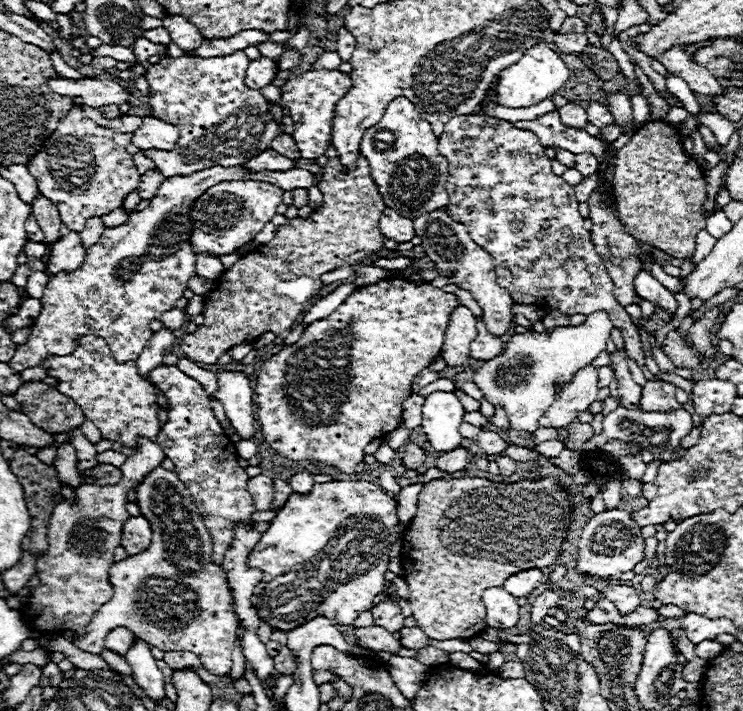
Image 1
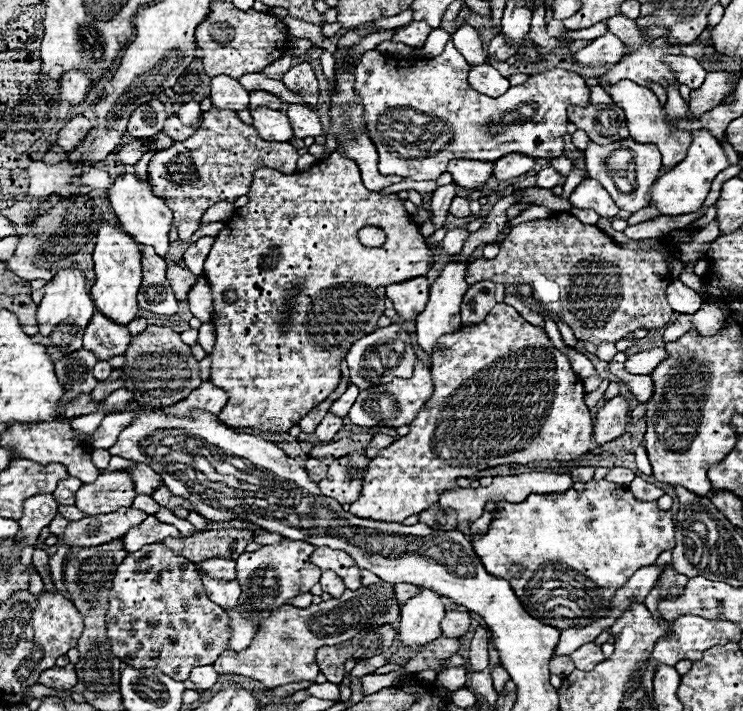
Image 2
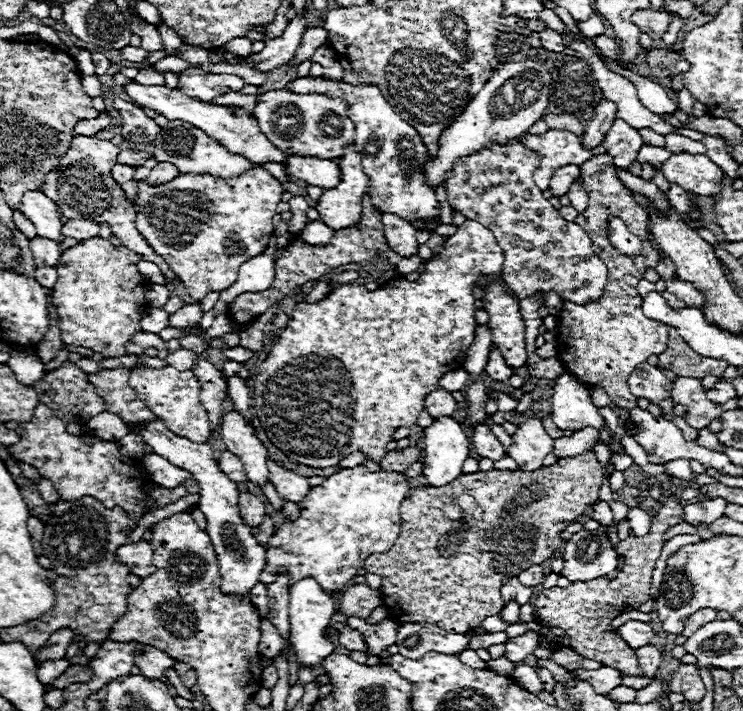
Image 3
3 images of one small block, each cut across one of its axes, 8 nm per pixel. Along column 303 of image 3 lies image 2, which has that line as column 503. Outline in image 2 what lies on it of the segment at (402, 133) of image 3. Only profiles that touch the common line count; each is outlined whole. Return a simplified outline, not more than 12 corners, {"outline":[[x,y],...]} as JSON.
{"outline":[[492,64],[472,66],[468,84],[492,98],[510,82]]}

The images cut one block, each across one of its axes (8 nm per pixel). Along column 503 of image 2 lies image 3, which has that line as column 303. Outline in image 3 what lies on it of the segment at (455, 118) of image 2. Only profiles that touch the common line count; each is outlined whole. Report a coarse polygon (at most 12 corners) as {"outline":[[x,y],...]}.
{"outline":[[270,90],[252,116],[284,154],[354,144],[340,98]]}

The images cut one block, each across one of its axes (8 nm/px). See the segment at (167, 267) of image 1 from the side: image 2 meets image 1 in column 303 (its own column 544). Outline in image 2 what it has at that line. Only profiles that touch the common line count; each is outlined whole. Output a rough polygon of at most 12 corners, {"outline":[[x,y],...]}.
{"outline":[[554,168],[536,174],[538,188],[562,186],[562,176]]}

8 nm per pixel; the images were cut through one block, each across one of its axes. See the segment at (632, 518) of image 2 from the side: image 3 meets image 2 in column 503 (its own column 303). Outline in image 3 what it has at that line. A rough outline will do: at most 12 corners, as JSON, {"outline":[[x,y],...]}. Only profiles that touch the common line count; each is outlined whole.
{"outline":[[342,468],[270,538],[266,572],[344,588],[394,546],[402,472]]}

